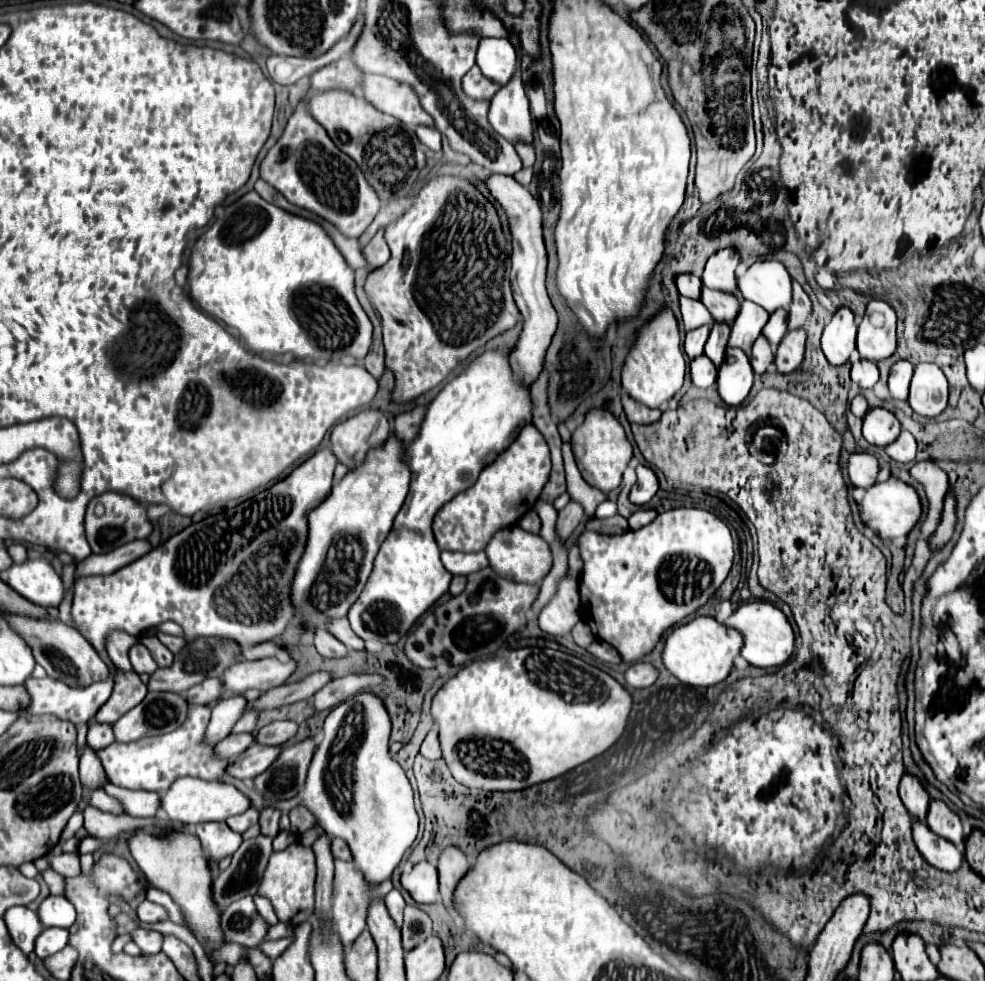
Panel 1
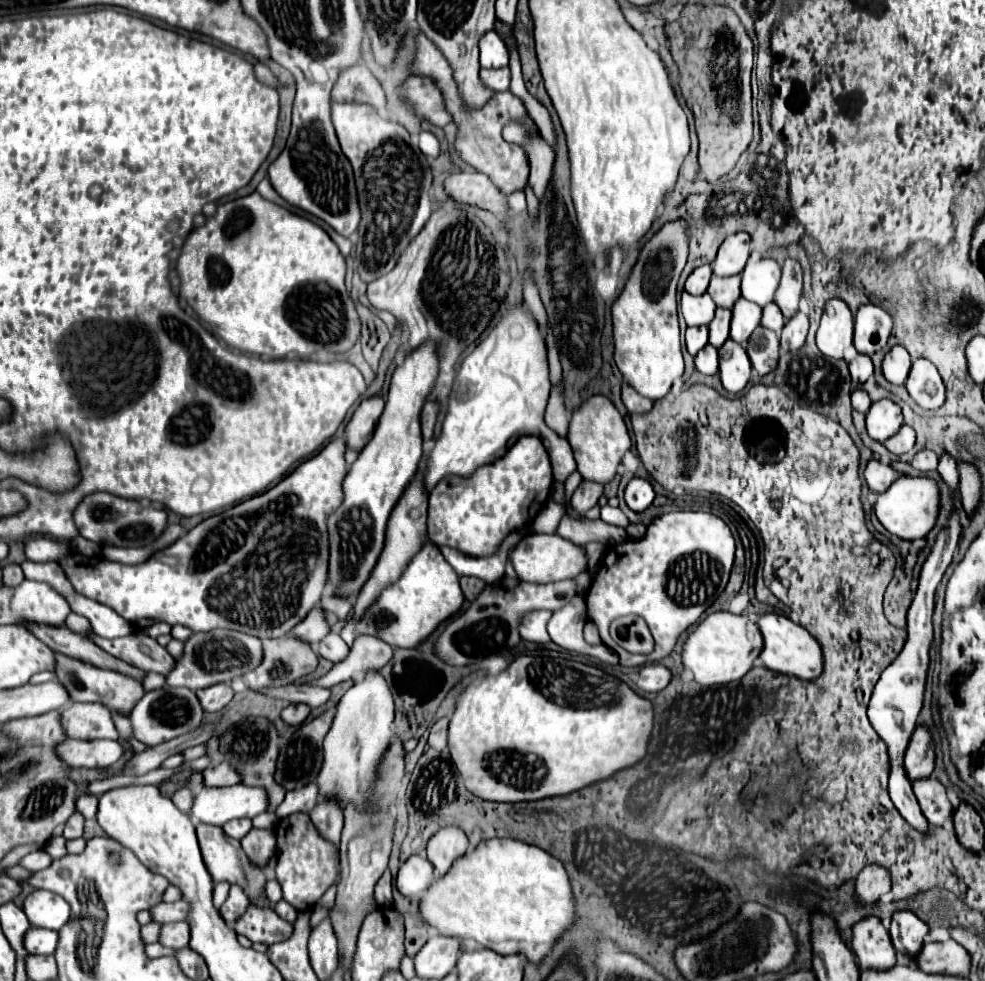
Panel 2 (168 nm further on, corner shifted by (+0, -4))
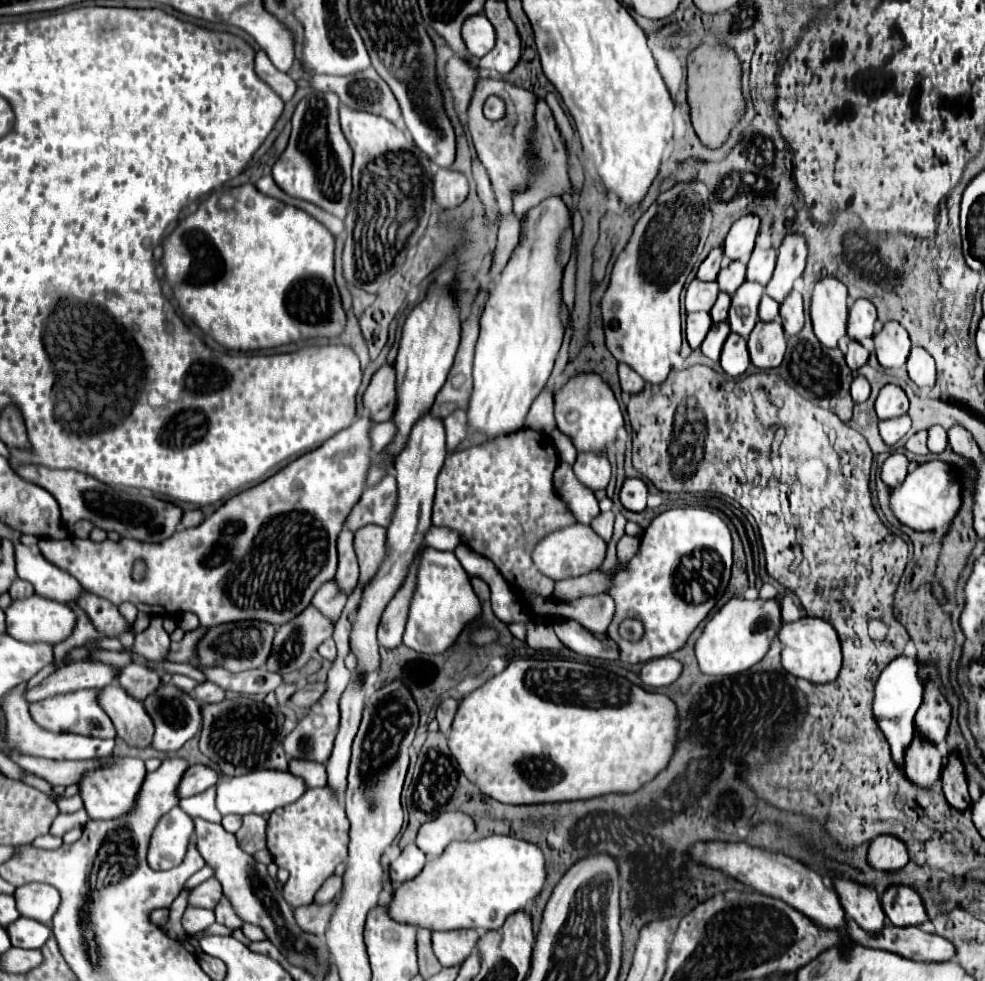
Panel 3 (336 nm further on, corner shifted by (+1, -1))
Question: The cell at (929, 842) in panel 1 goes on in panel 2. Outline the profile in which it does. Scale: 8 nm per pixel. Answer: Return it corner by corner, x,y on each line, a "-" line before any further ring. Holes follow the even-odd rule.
943,452
939,456
939,466
937,466
937,472
941,474
941,478
951,486
955,488
955,512
953,516
949,518
949,524
945,526
945,530
937,536
937,542
929,554
929,558
925,560
923,564
923,570
921,570
921,578
919,578
919,588
915,592
915,598
913,598
913,604
909,608
909,616
907,616
907,642
903,646
903,650
899,652
899,656
883,670
879,682
875,684
875,690
873,690
873,696
871,696
871,702
869,702
869,710
867,710
867,716
869,716
869,722
871,726
875,728
875,732
879,734
879,738
887,744
887,750
889,750
889,766
891,766
891,772
889,772
889,796
893,800
893,804
897,806
897,810
901,812
901,816
917,830
925,832
927,830
927,820
925,816
921,814
921,808
919,808
919,802
911,790
911,782
909,782
909,776
905,772
905,766
903,766
903,756
905,756
905,750
909,746
909,738
917,726
917,716
923,708
923,694
925,694
925,680
927,680
927,668
929,668
929,646
931,646
931,640
933,640
933,624
931,624
931,616
933,616
933,596
935,596
935,590
947,570
947,566
951,564
951,558
953,558
953,552
957,548
957,542
959,542
959,534
961,534
961,526
959,526
959,520
961,520
961,500
959,500
959,494
957,494
957,484
959,484
959,472
957,472
957,462
955,458
949,454
949,452

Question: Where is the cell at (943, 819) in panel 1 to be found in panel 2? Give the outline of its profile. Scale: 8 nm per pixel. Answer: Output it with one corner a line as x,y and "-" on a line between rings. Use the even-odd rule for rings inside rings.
921,778
913,782
913,792
919,800
921,812
929,824
941,826
953,816
953,806
947,798
945,786
937,778

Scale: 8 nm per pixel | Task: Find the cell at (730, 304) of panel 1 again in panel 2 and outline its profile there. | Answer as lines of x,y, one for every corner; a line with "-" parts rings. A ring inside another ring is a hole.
713,276
707,292
713,296
715,304
721,308
733,308
737,298
741,296
741,276

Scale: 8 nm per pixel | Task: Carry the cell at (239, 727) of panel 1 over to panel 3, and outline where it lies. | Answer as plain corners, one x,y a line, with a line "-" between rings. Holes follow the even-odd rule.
84,689
68,695
56,695
40,703
30,705
30,713
34,721
56,733
78,733
78,735
90,735
90,737
100,737
100,739
112,739
116,737
116,727
112,725
110,717
102,711
102,707
96,701
96,689

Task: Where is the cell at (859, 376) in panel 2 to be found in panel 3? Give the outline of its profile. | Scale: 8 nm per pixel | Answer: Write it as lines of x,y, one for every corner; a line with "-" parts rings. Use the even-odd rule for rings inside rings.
850,341
850,343
848,343
848,353
846,353
846,363
848,363
848,367
850,367
852,371
858,371
862,365
866,365
868,355
870,355
870,353
868,353
860,343

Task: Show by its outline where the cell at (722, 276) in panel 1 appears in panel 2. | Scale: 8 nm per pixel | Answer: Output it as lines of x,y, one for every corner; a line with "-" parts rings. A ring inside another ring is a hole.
737,232
725,238
725,242
719,248
717,260
713,262
713,274
717,276
733,276
743,272
747,258
749,258
749,234

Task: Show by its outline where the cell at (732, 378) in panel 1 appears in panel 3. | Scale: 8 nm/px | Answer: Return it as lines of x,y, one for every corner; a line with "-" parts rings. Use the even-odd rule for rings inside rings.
736,333
728,335
728,339
726,339
724,347
722,347
720,365
722,365
724,373
730,375
730,377
744,375
744,371
750,365
750,357
748,357
746,341
740,335
736,335

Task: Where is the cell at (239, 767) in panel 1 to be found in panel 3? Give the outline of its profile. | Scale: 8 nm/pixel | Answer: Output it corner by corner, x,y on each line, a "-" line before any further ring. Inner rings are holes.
192,765
192,769
188,769
184,773
184,779
178,787
180,799
202,793
208,787
214,787
218,781
220,781
220,773
216,769
206,767
206,765

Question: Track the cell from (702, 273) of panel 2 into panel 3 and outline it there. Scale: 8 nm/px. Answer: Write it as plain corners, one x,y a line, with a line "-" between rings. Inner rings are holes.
722,247
712,249
710,255
700,263
698,273
696,273
696,279
702,279
702,281
714,281
716,275
718,275
718,271
720,271
720,261
722,261

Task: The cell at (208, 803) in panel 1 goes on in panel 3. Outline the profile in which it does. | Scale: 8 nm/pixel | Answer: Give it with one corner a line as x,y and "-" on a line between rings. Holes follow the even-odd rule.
252,771
248,775
240,777
224,777
220,785
216,787
216,809
222,815
236,813
236,815
248,815
248,813
272,813
278,807
294,803
302,793
306,791
300,777
294,777
292,773
284,771

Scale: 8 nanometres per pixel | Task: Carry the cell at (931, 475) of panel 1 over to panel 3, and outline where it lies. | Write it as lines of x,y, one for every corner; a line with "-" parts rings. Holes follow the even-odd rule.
920,431
920,433
916,433
916,435
912,435
910,439
908,439
908,443
906,443
906,449
910,451
910,453
914,453
914,455
928,455
930,451
928,451
928,447
926,447
926,431

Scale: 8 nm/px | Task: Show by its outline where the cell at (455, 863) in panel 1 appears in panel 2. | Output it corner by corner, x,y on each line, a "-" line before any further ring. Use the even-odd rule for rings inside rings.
445,826
437,830
427,842
427,860
433,864
435,874
443,876
453,860
467,850
467,836
457,826

